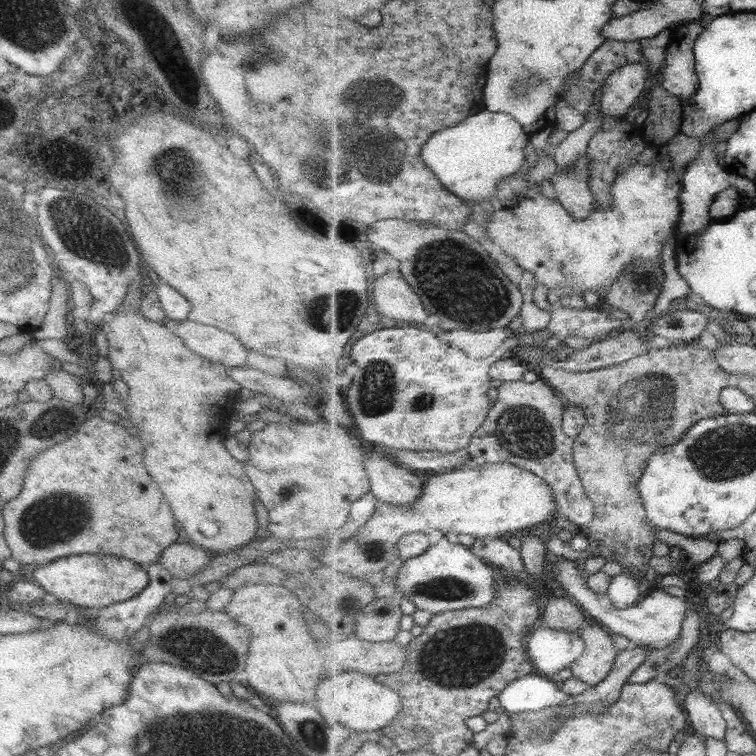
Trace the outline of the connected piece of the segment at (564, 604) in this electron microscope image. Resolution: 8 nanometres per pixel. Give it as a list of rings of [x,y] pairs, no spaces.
[[[552,597],[546,605],[541,623],[554,629],[579,631],[587,622],[584,610],[563,597]]]

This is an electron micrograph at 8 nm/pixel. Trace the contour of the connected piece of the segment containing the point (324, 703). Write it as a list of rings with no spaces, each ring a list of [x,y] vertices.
[[[363,672],[339,673],[341,676],[325,676],[315,692],[315,708],[325,720],[341,722],[349,729],[357,731],[358,736],[371,730],[381,730],[387,724],[393,724],[403,710],[402,698],[389,683],[383,683],[378,677],[367,676]]]

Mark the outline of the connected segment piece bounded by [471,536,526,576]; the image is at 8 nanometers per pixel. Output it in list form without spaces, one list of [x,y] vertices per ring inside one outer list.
[[[484,536],[474,542],[471,549],[484,561],[504,571],[524,576],[526,568],[519,549],[509,546],[506,538]]]

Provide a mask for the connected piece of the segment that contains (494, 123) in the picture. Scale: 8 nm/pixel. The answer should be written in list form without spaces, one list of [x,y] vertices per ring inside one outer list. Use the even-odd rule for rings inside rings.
[[[487,109],[457,126],[436,132],[424,146],[422,159],[453,194],[477,203],[495,196],[499,182],[515,176],[524,167],[525,146],[530,137],[510,114]]]

